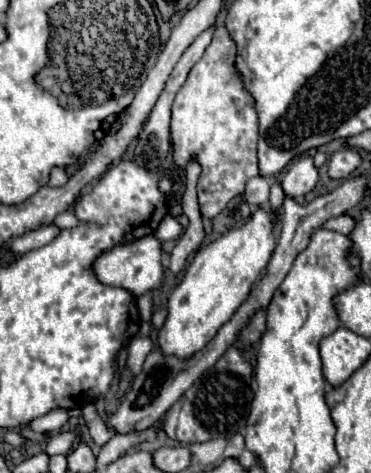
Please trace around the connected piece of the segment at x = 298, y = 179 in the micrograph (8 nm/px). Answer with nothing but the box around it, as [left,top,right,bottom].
[282,156,318,198]

